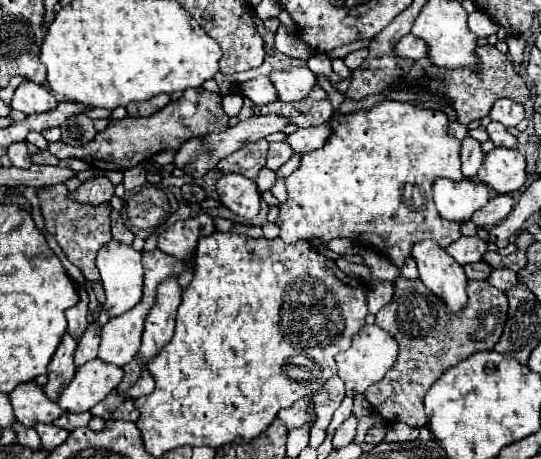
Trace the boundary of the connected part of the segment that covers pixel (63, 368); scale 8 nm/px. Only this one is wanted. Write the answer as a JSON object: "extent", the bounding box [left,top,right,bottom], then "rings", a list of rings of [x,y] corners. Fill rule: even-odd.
{"extent":[44,334,78,402],"rings":[[[66,334],[62,338],[62,344],[58,346],[58,350],[54,352],[50,364],[48,364],[48,382],[44,386],[44,394],[48,396],[48,400],[52,402],[58,402],[60,398],[60,392],[68,386],[68,382],[72,382],[74,378],[74,362],[72,362],[72,356],[74,356],[74,350],[76,350],[78,342]]]}

